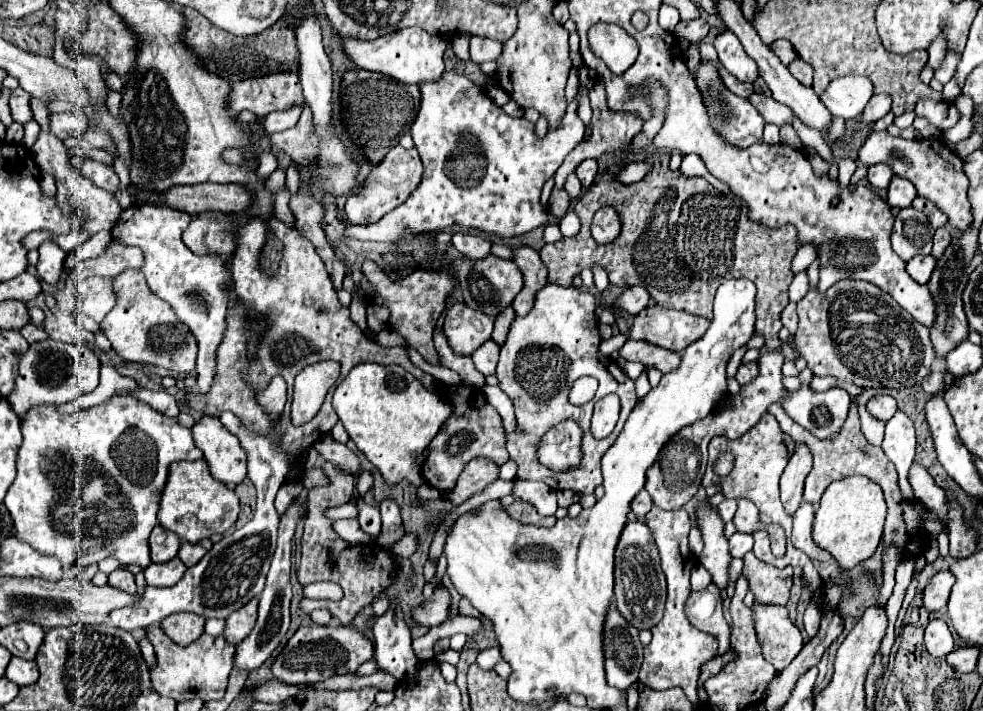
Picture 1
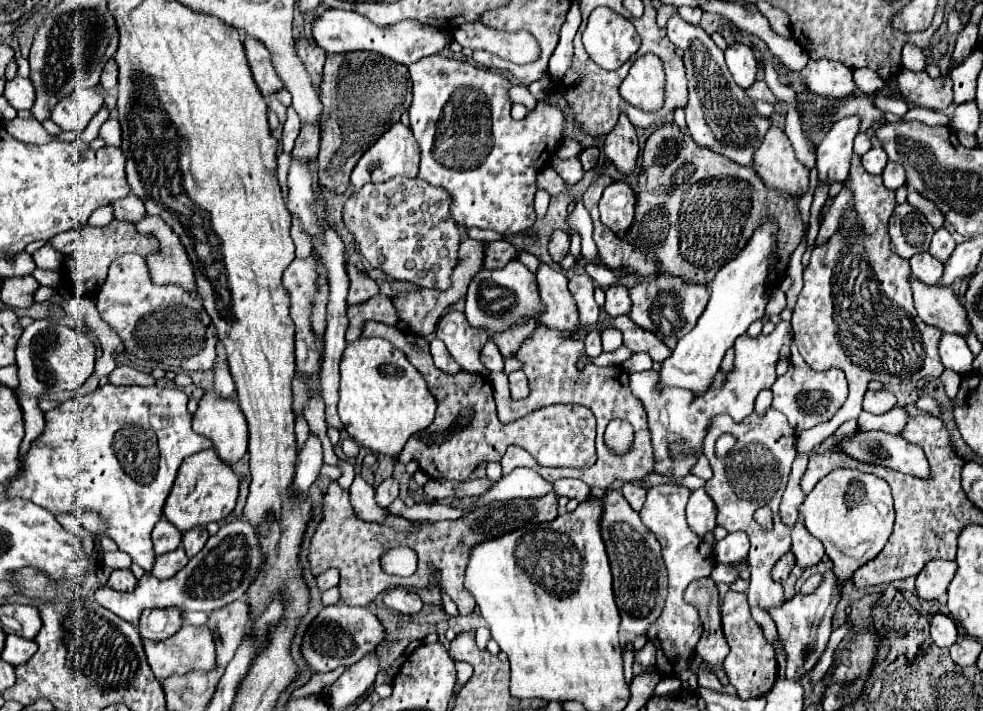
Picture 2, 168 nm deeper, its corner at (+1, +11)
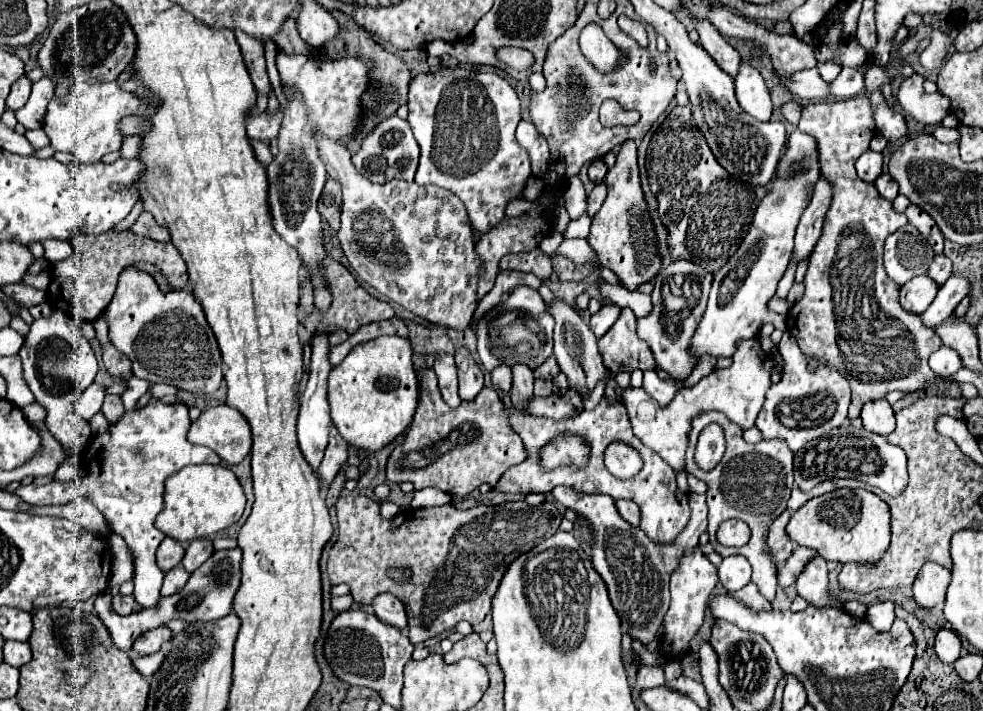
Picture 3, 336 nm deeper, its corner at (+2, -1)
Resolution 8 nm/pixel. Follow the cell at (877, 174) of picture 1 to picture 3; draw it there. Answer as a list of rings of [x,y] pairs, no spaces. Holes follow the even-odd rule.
[[[866,151],[862,157],[858,157],[856,171],[858,171],[860,179],[874,183],[876,177],[882,173],[882,155],[874,153],[874,151]]]

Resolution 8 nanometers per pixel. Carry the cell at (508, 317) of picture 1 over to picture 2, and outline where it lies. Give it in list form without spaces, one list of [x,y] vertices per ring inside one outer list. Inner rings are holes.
[[[525,319],[523,323],[517,323],[515,327],[509,327],[507,331],[501,331],[499,335],[493,335],[491,339],[499,347],[501,355],[511,357],[515,353],[515,349],[519,349],[519,345],[531,335],[531,331],[535,327],[537,327],[537,323],[533,319]]]

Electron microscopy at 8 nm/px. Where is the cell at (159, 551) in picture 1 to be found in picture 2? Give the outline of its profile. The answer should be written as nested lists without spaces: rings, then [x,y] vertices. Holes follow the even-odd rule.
[[[165,517],[159,519],[159,523],[153,529],[153,547],[155,555],[163,555],[169,551],[175,551],[181,545],[181,533],[171,525]]]

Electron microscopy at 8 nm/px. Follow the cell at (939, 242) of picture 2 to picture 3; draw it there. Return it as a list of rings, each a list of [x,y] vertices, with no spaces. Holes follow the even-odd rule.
[[[936,255],[930,269],[928,269],[928,277],[938,285],[942,287],[946,283],[946,279],[952,275],[952,263],[946,255]]]

